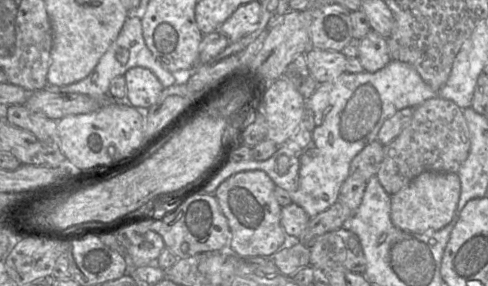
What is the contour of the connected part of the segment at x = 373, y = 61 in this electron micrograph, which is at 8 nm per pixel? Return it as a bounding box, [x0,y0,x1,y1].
[357,30,391,72]

